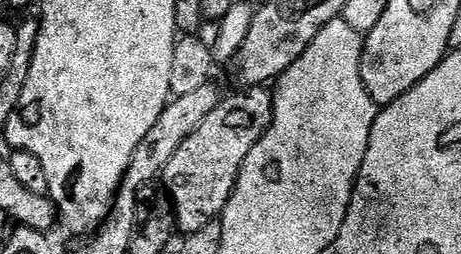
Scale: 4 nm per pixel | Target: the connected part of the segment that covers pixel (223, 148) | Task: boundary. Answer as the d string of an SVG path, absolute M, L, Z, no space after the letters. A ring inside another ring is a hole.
M265 86L235 90L235 95L223 98L200 121L197 129L172 153L172 161L163 169L161 182L166 182L165 194L174 204L179 232L191 235L196 229L215 222L226 202L232 197L238 174L252 149L270 128L274 116L274 97Z

